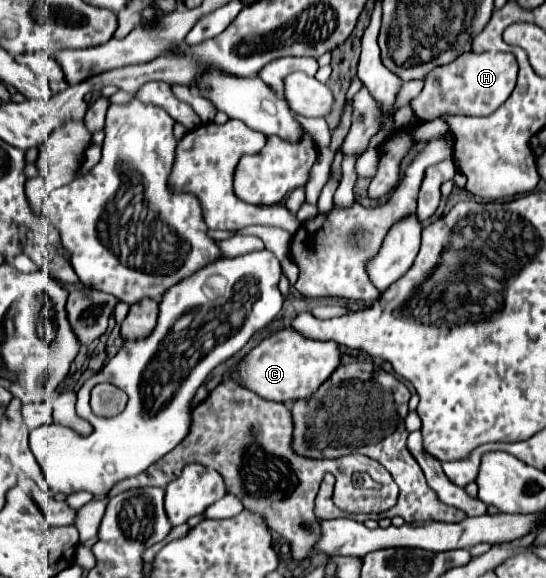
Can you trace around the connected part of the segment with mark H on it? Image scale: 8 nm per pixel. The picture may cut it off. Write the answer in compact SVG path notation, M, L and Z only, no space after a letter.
M473 53L459 55L449 65L435 67L427 77L421 93L411 99L411 109L417 125L439 119L443 115L491 115L515 89L517 83L517 59L513 53Z

